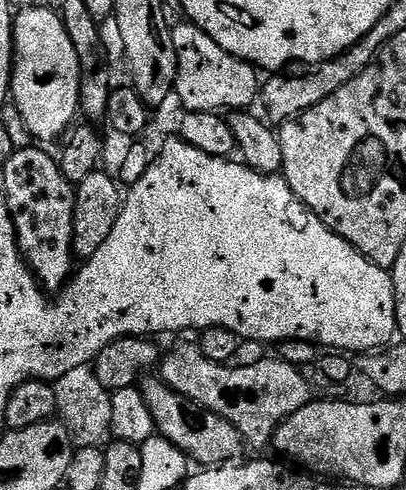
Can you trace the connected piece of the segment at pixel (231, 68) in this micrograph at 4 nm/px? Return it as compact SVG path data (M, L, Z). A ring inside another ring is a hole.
M175 24L172 29L172 43L178 60L174 91L183 99L183 107L192 113L212 113L218 107L214 105L250 107L253 101L255 104L260 97L259 70L218 46L200 27L183 24Z

